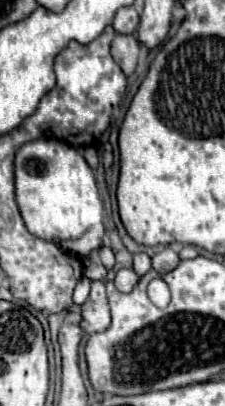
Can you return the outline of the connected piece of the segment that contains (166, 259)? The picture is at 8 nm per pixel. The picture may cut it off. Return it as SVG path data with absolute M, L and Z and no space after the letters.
M162 248L160 252L156 252L152 256L152 268L158 274L168 274L170 270L174 270L178 266L178 262L180 262L180 258L178 258L176 248Z

